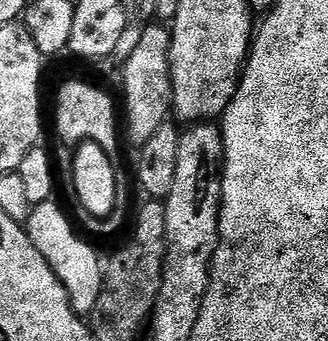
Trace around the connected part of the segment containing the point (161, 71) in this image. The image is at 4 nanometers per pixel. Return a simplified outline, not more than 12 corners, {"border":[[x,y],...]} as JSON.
{"border":[[144,26],[123,68],[136,146],[172,112],[171,31]]}

